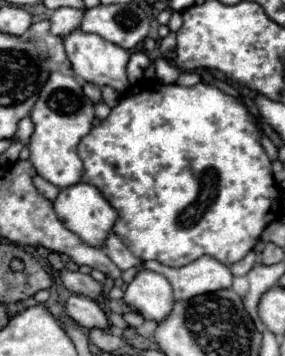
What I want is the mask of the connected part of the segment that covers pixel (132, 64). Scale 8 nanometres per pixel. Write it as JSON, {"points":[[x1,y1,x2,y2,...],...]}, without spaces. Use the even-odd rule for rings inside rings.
{"points":[[134,52,132,56,130,56,130,62,128,62,128,80,132,82,132,84,136,84,138,80,142,80,144,78,144,70,150,66,152,62,150,62,150,58,144,54,144,52]]}

